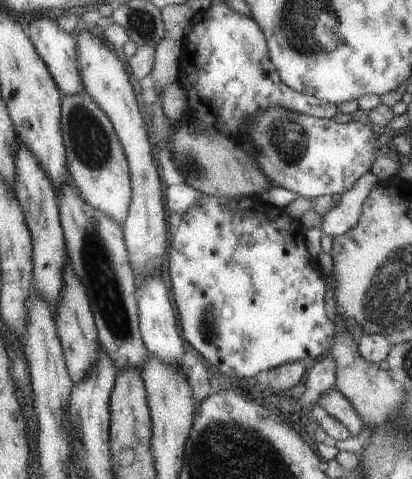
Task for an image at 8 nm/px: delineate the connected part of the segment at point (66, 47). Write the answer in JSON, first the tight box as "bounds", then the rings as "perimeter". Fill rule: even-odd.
{"bounds":[25,17,85,96],"perimeter":[[[37,17],[25,27],[36,52],[57,82],[62,96],[85,90],[78,64],[75,34],[65,32],[51,17]]]}

